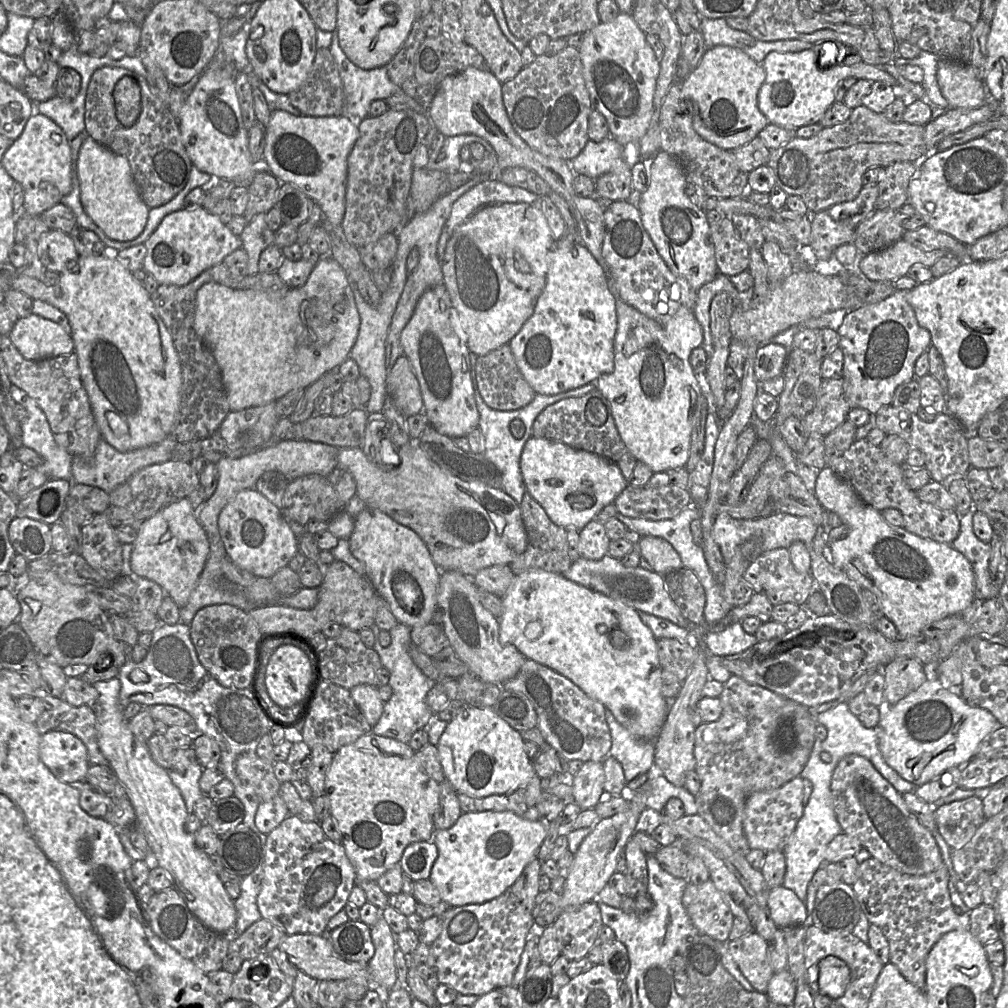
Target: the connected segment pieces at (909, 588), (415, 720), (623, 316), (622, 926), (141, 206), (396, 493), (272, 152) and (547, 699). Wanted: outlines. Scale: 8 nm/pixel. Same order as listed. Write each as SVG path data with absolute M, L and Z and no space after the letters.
M830 468L818 471L814 495L826 511L836 513L848 526L846 537L830 542L827 558L854 580L861 588L871 591L879 601L883 616L897 628L898 640L918 636L929 624L953 615L960 615L975 601L975 574L970 562L951 544L922 538L903 527L890 525L881 511L866 504L852 486Z
M398 622L390 630L391 643L387 647L383 647L380 643L379 633L381 629L375 623L371 625L370 629L375 639L373 649L378 653L382 666L388 669L390 673L388 685L393 689L391 698L385 702L383 713L371 731L377 735L408 744L412 735L432 722L433 716L436 715L426 703L427 694L435 681L421 671L409 654L409 647L412 643L409 626Z
M621 299L616 301L616 311L614 369L597 378L596 388L610 402L619 435L638 462L646 464L654 473L684 468L689 458L692 430L703 400L697 374L690 364L692 350L702 346L703 329L694 311L684 306L663 323L645 316Z
M653 856L646 857L646 862L648 869L647 894L654 902L654 906L650 911L644 911L644 913L637 916L630 916L624 913L621 909L598 903L603 925L612 929L615 933L616 940L623 943L627 949L630 968L626 976L625 983L630 991L631 997L633 997L631 989L634 989L632 988L632 983L635 983L636 987L639 987L638 982L641 982L643 989L651 989L653 993L656 993L653 988L654 982L656 982L655 979L669 979L671 960L676 954L678 954L683 942L692 936L701 934L691 922L682 904L683 893L688 881L686 879L676 878L664 871Z
M90 136L83 141L77 160L81 202L86 213L115 241L130 241L144 231L150 207L143 201L129 161L99 144Z
M415 440L401 447L395 446L395 450L400 463L396 467L387 467L371 462L361 448L341 448L338 450L338 468L352 475L357 495L367 507L377 509L415 531L441 571L456 571L473 578L481 569L510 565L526 550L527 533L520 506L503 490L452 475L432 461Z
M272 110L265 129L263 159L270 173L279 181L294 185L315 201L324 219L333 225L341 224L346 210L348 156L359 137L358 122L345 116L312 117Z
M526 659L518 673L500 686L522 693L531 701L537 714L537 728L545 742L567 760L602 763L609 756L611 735L605 707L570 679L534 660Z

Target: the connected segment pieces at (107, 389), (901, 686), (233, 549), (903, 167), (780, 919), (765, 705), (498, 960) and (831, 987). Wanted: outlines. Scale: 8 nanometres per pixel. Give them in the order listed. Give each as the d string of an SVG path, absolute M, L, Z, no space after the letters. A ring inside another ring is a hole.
M79 256L78 271L60 274L57 285L47 286L40 280L17 274L11 279L11 289L21 291L33 300L47 302L67 316L81 381L102 439L119 452L129 452L157 444L170 436L180 405L180 360L150 294L135 280L131 271L116 258Z
M898 658L885 665L883 691L885 707L890 707L927 681L923 665L915 660Z
M256 489L240 491L220 512L218 527L227 556L255 577L271 578L297 553L296 537L277 506Z
M896 162L882 168L881 177L877 183L879 195L875 209L900 211L908 202L908 187L917 172L918 163Z
M785 887L770 889L767 908L772 920L781 929L809 922L805 903Z
M731 675L723 684L718 698L722 709L719 719L703 722L695 729L694 770L701 782L699 792L695 795L697 815L702 817L733 851L745 857L751 850L743 831L746 799L754 792L776 789L801 774L815 744L818 723L808 707L736 675ZM786 723L794 735L794 746L788 751L782 750L778 743L780 730Z
M509 888L502 895L482 904L450 907L443 915L437 939L429 945L426 965L433 968L440 983L452 987L462 995L481 996L495 988L512 986L515 971L526 945L527 935L534 924L529 910Z
M828 956L818 963L819 994L832 1000L842 997L850 983L850 970L846 963L835 956Z

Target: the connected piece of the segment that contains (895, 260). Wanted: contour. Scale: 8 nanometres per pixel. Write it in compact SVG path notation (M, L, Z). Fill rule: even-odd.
M902 238L881 251L860 256L857 270L873 281L896 281L906 276L913 265L931 267L948 255L950 252L945 250L922 251Z

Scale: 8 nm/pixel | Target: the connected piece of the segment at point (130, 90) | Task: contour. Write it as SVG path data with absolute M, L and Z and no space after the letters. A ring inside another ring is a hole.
M122 77L113 91L116 117L124 127L134 124L141 111L139 85L129 77Z

